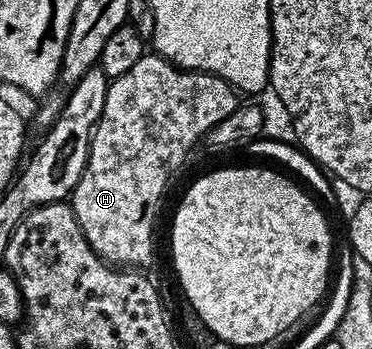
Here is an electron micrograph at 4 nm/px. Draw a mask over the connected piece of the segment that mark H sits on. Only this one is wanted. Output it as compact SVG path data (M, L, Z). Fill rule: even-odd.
M154 52L144 53L144 56L141 60L137 60L137 64L133 64L133 68L129 68L129 72L125 72L125 76L117 76L116 78L111 79L111 87L109 88L109 92L105 96L105 108L101 112L101 120L95 126L95 132L91 135L91 151L89 152L89 156L87 157L87 163L85 164L85 172L81 176L81 180L77 184L77 188L71 192L71 196L69 199L69 205L73 213L75 214L76 220L79 222L79 227L81 228L81 232L85 236L85 240L89 240L89 244L93 248L93 252L96 254L98 258L103 259L104 262L110 262L119 268L143 268L143 265L146 264L147 261L151 258L151 241L155 238L155 217L159 214L159 201L163 198L163 193L167 190L167 181L171 178L171 170L175 170L179 165L182 164L183 161L187 158L187 153L190 152L191 149L194 148L198 142L202 143L204 139L206 139L207 131L211 130L215 125L218 124L221 120L225 120L225 116L229 116L232 112L235 111L236 108L241 104L240 95L237 93L235 87L230 86L228 82L223 78L218 78L216 74L209 74L206 72L200 72L197 70L185 70L175 65L174 62L171 62L168 58L162 58L160 54Z

